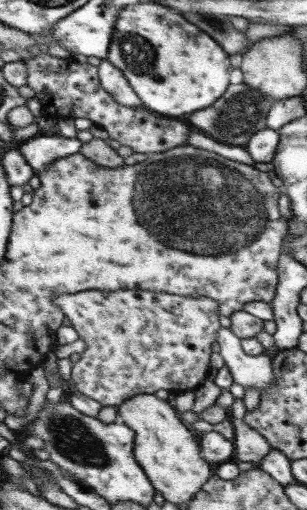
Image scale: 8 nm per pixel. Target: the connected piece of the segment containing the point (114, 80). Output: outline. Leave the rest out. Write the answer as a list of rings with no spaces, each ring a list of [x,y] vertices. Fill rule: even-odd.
[[[106,58],[100,59],[97,71],[101,88],[113,98],[113,101],[125,107],[143,108],[121,71]]]

